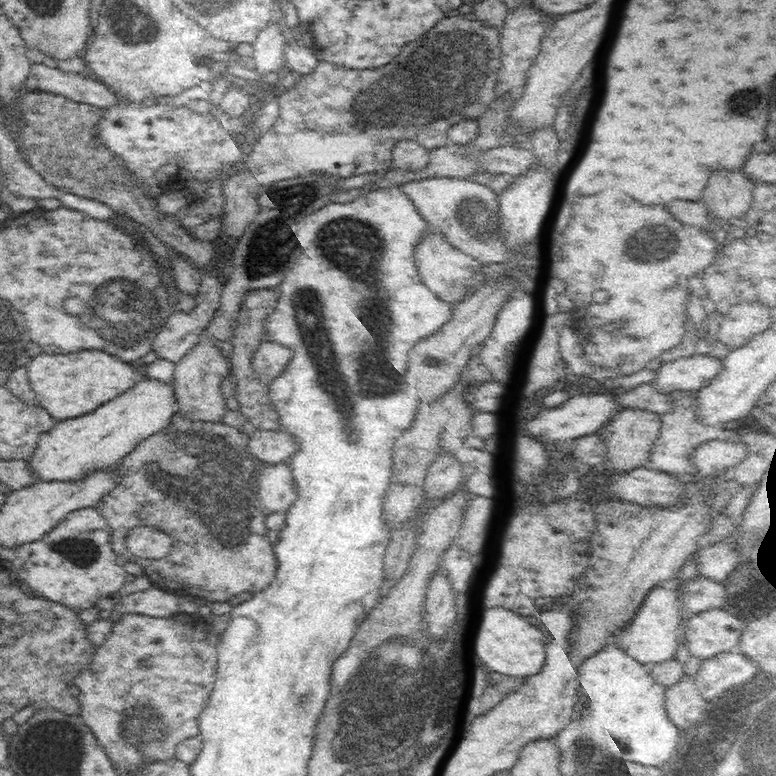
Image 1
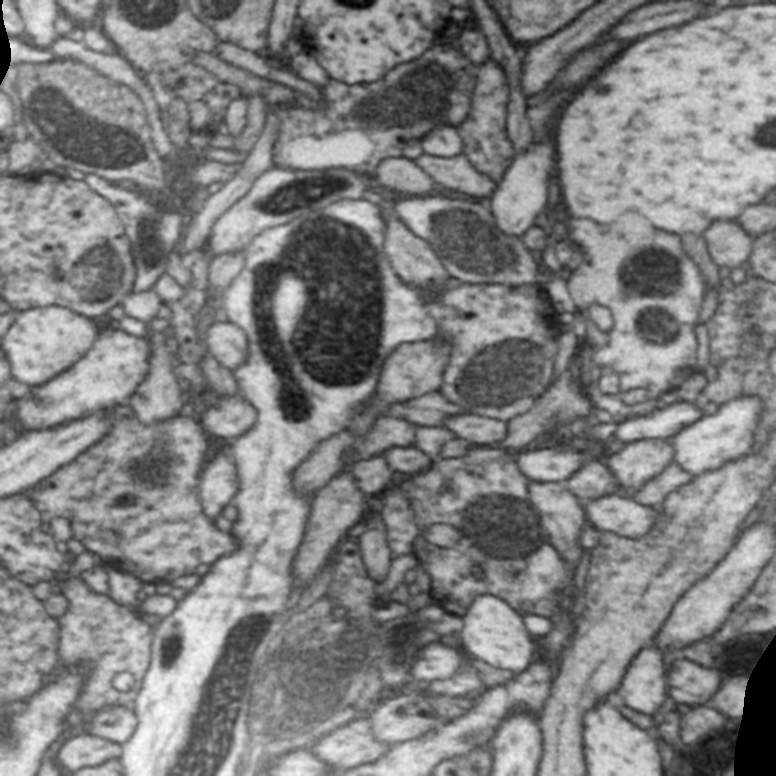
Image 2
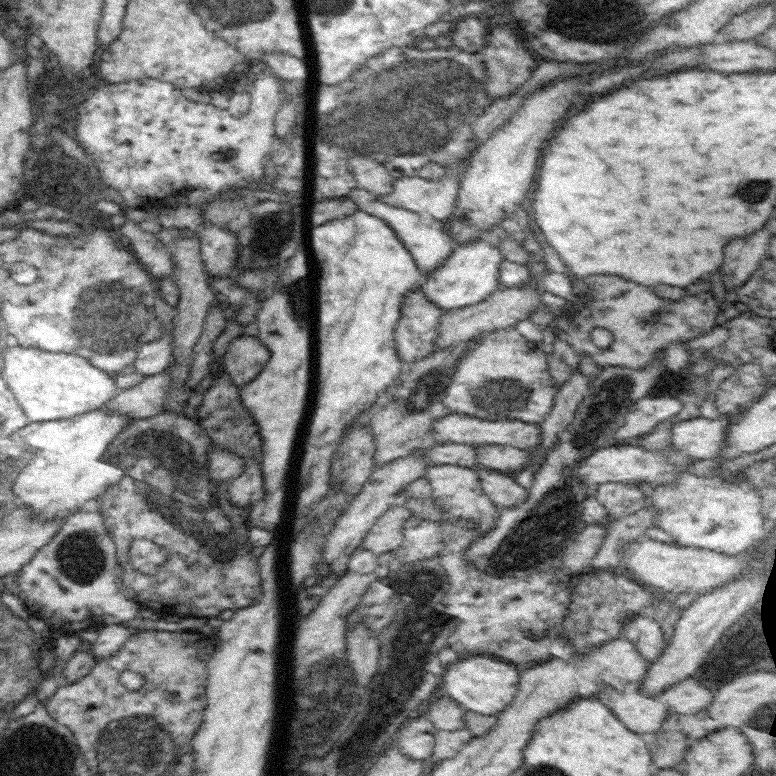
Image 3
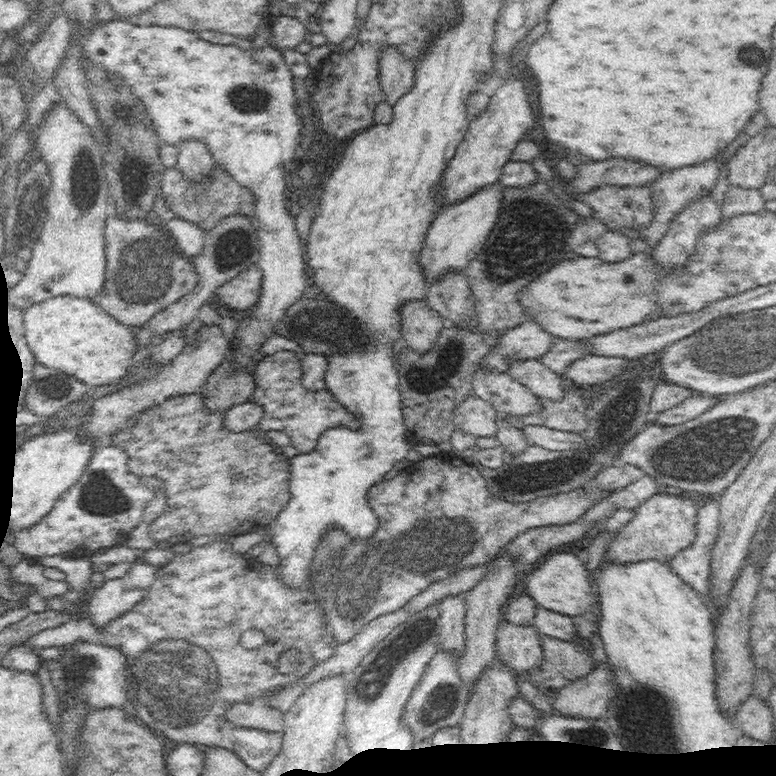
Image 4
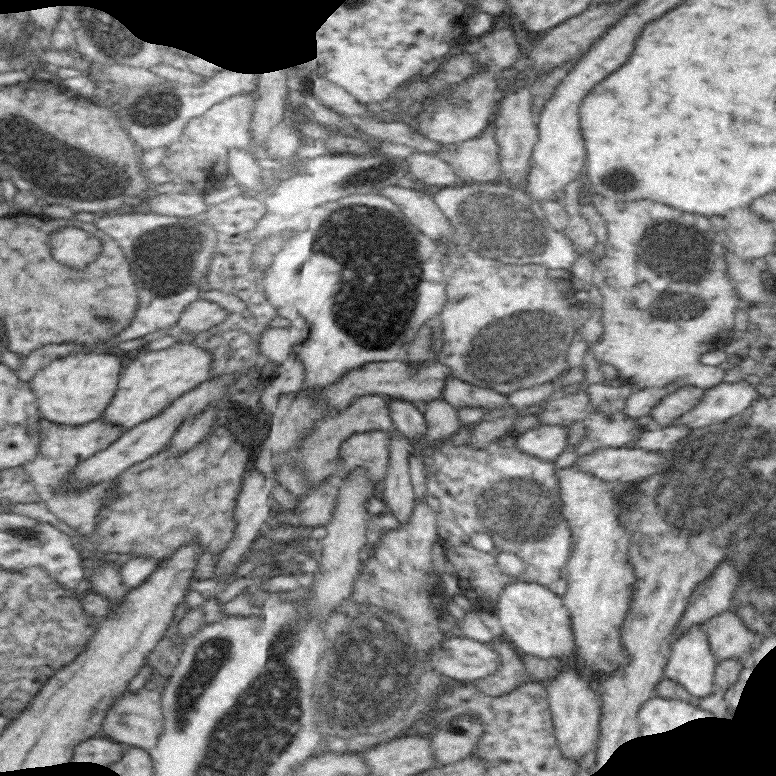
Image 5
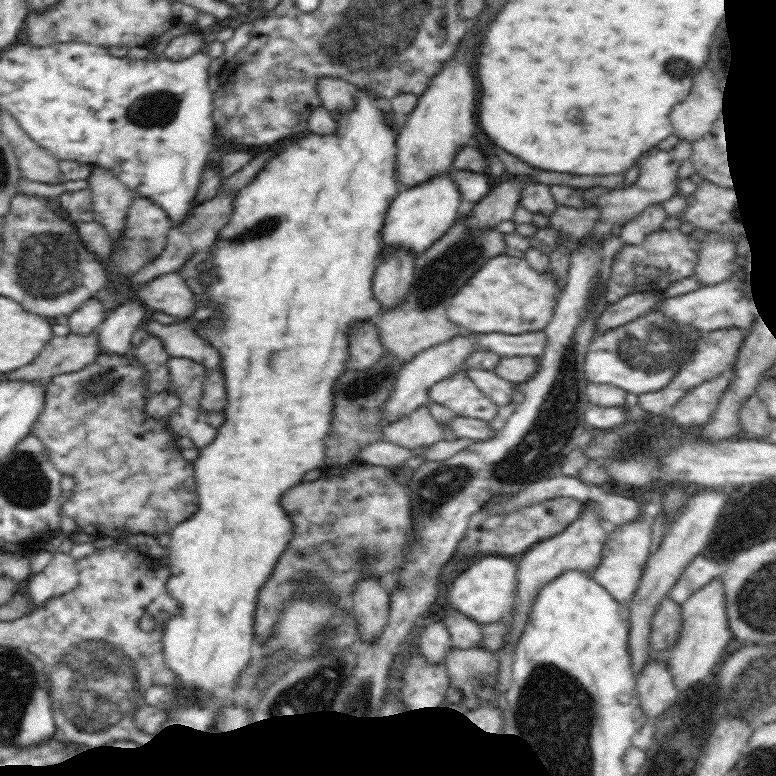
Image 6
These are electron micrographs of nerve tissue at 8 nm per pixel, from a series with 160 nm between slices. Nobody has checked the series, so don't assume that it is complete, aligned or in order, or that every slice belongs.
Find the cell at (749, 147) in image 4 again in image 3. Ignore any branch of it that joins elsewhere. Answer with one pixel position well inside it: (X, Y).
(642, 324)

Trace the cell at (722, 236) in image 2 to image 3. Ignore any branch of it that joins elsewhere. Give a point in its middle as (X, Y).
(743, 258)

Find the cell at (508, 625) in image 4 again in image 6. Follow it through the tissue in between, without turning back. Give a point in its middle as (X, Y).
(425, 688)

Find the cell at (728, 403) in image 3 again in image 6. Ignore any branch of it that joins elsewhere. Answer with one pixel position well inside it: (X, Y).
(718, 262)

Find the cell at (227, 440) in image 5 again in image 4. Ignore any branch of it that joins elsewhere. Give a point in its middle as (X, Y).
(226, 482)

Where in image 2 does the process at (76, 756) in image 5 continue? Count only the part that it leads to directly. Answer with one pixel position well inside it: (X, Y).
(86, 752)

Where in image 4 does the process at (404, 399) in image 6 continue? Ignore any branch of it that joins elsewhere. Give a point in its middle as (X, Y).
(529, 341)

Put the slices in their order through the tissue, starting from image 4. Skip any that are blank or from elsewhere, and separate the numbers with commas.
4, 6, 3, 1, 2, 5

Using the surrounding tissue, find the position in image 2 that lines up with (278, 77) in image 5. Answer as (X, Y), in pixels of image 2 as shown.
(287, 40)

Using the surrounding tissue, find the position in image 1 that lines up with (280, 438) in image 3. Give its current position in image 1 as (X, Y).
(310, 424)

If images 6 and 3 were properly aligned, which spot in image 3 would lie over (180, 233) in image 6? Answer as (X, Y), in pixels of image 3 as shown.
(246, 279)

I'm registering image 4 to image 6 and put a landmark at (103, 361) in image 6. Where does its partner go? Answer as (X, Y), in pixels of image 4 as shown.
(198, 367)

